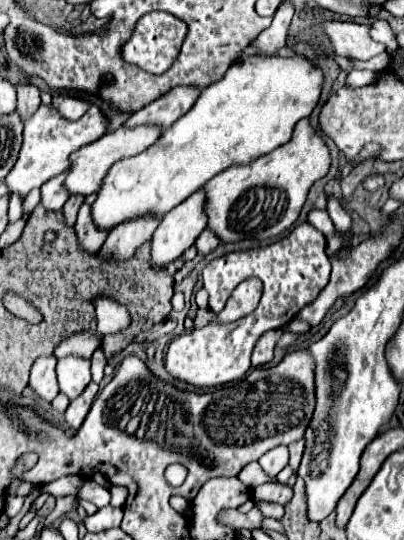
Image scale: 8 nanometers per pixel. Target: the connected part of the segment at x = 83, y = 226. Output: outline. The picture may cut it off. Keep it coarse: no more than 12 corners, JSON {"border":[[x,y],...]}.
{"border":[[93,195],[81,205],[75,231],[87,251],[99,251],[109,229],[91,217]]}

